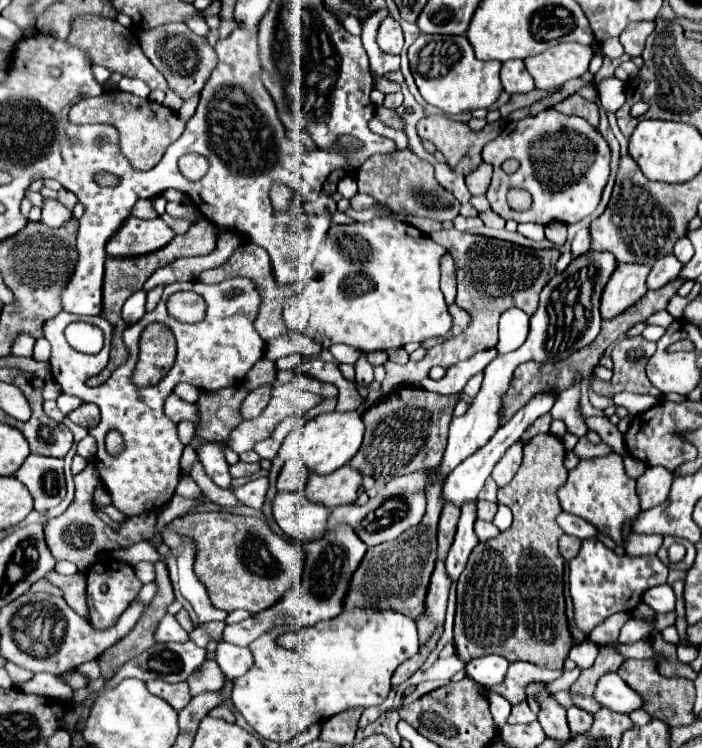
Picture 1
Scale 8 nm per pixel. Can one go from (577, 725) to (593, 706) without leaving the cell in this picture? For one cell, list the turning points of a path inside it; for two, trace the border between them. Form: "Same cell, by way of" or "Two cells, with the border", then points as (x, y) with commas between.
Two cells, with the border (574, 706), (579, 707), (579, 709), (583, 709), (583, 711), (587, 711), (587, 713), (594, 714)

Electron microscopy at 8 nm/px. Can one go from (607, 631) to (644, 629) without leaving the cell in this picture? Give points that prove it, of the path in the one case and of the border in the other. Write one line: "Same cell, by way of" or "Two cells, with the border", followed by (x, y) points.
Two cells, with the border (618, 642), (620, 630), (623, 628), (625, 621), (627, 621), (627, 619), (630, 619), (632, 616)

